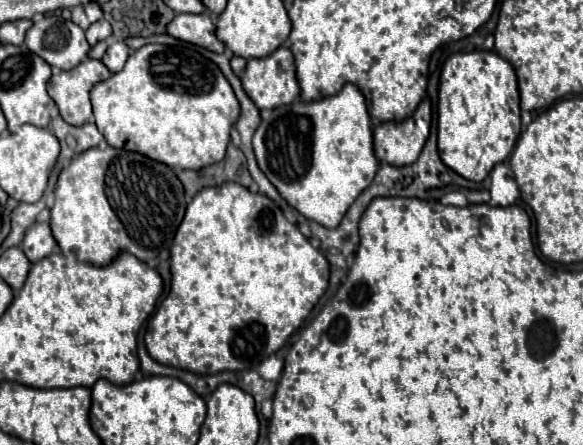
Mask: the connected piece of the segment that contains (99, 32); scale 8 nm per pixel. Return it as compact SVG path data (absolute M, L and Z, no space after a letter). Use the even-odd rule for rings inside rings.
M100 19L96 23L92 23L88 29L86 29L86 39L90 45L96 45L98 41L104 41L112 35L112 25L106 21L106 19Z

